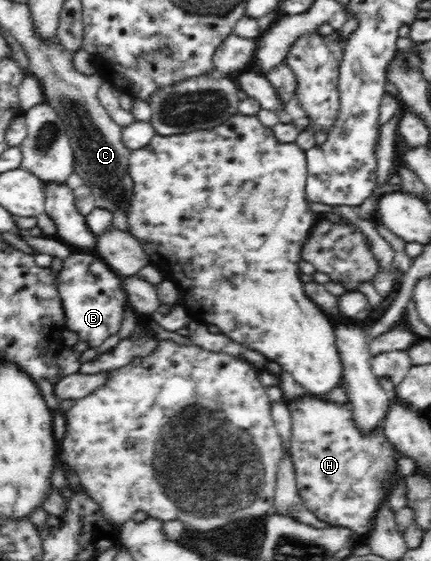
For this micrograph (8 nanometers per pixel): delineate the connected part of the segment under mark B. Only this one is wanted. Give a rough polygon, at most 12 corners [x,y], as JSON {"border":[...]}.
{"border":[[72,249],[58,275],[66,329],[88,347],[118,333],[122,277]]}

